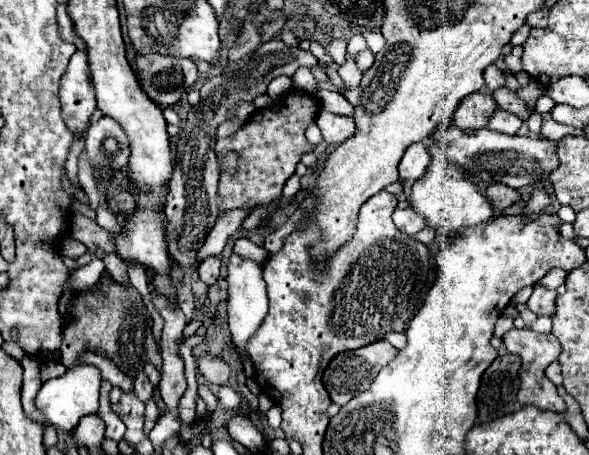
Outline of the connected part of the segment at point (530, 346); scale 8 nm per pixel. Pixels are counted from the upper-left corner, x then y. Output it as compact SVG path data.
M513 328L509 330L505 336L503 336L503 344L507 346L507 350L511 354L517 354L521 356L523 364L521 364L521 390L517 394L519 402L521 404L533 404L541 410L551 410L551 412L559 412L563 414L565 412L565 402L561 400L561 396L557 394L557 388L553 390L553 382L549 378L545 378L545 368L557 360L559 352L561 352L561 344L557 342L557 338L553 334L539 334L539 332L533 332L531 328Z

